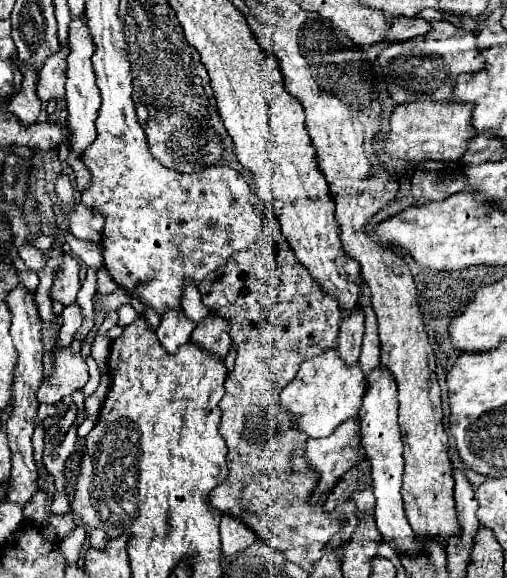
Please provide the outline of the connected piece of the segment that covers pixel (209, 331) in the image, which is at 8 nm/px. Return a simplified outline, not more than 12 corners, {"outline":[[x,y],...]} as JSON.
{"outline":[[208,314],[192,340],[218,358],[230,348],[230,324]]}

